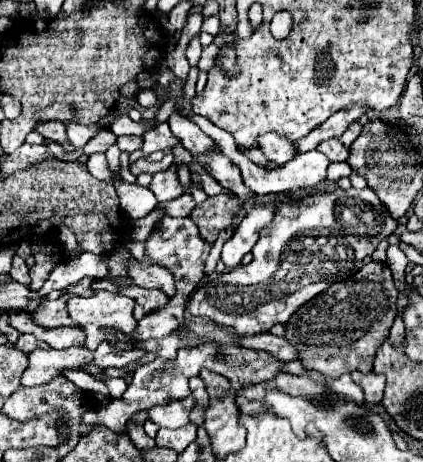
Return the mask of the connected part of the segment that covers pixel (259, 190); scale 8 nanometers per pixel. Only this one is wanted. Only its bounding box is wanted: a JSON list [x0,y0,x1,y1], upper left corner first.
[182,101,330,195]

